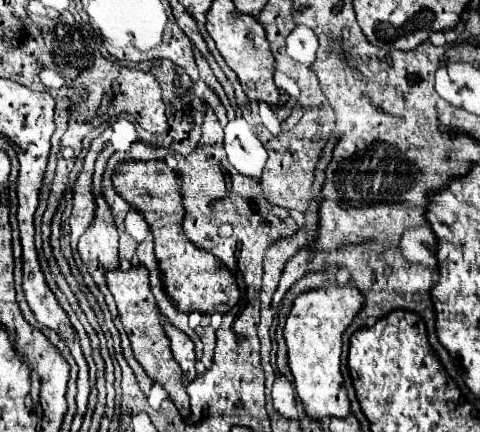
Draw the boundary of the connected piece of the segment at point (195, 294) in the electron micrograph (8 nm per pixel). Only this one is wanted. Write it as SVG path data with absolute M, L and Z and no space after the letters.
M129 160L117 168L111 180L117 194L137 212L141 212L145 222L149 224L155 238L155 258L163 286L179 312L225 312L239 300L239 286L229 268L217 256L197 248L195 244L191 244L191 240L187 240L187 236L183 236L181 188L175 170L171 170L163 160Z

